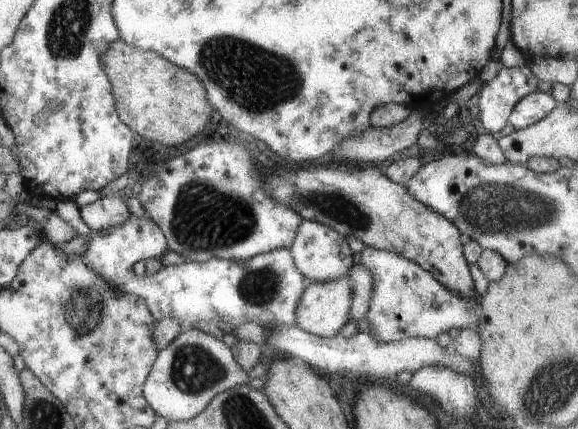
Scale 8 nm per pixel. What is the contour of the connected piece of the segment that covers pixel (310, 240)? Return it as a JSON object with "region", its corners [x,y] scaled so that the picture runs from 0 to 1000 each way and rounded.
{"region":[[[521,510],[509,559],[500,573],[512,629],[538,655],[566,655],[604,634],[611,587],[597,552],[547,515]]]}

